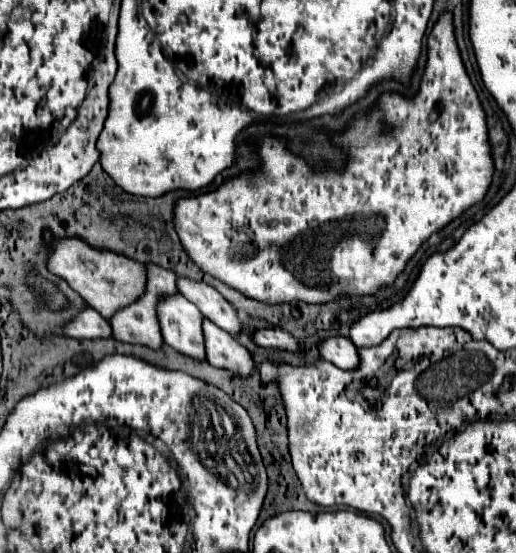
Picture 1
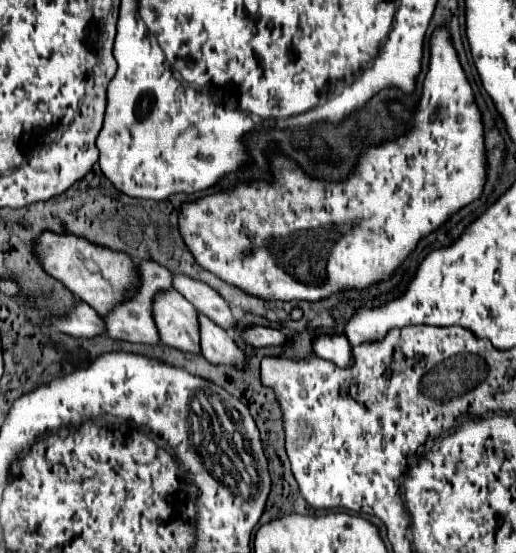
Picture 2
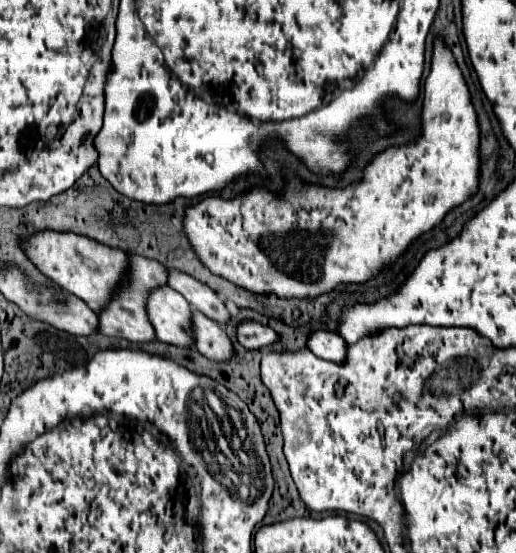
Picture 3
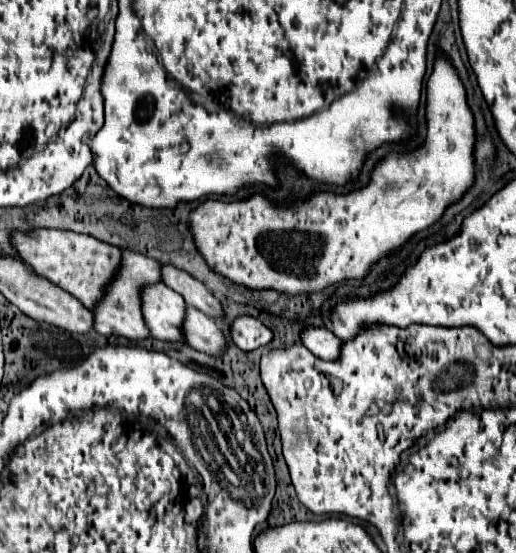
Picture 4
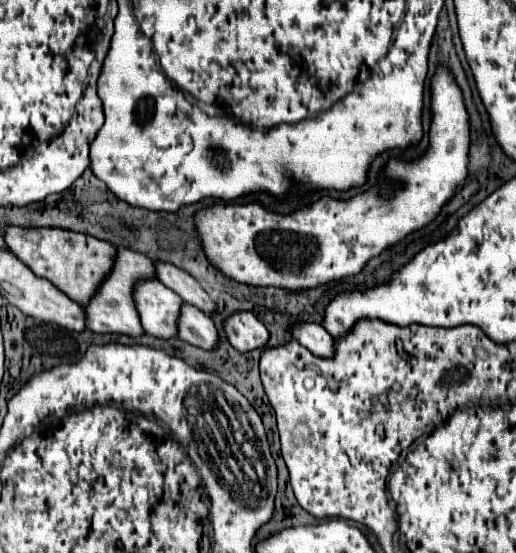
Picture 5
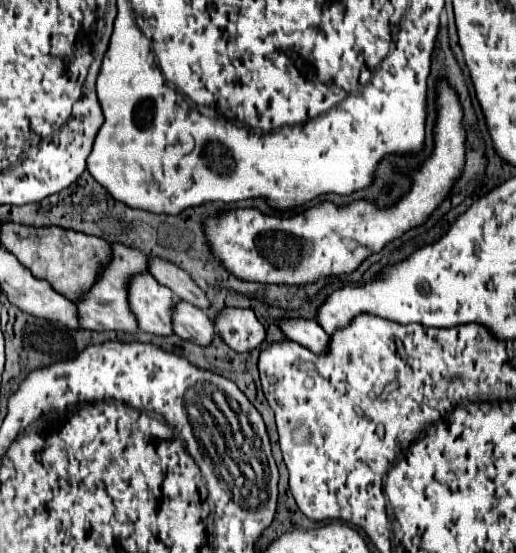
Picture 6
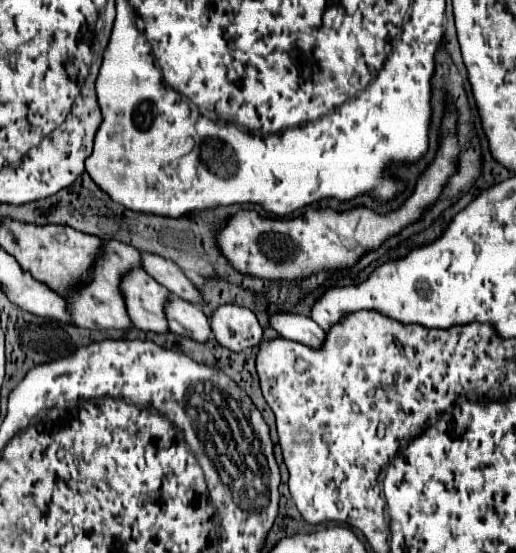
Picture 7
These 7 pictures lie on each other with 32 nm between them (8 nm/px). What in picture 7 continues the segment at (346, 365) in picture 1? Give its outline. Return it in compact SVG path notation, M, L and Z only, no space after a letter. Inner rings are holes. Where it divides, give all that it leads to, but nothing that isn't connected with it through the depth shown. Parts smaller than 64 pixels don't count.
M288 312L268 314L268 322L282 338L296 340L308 346L318 346L318 342L322 342L326 334L312 318L302 314L288 314Z

